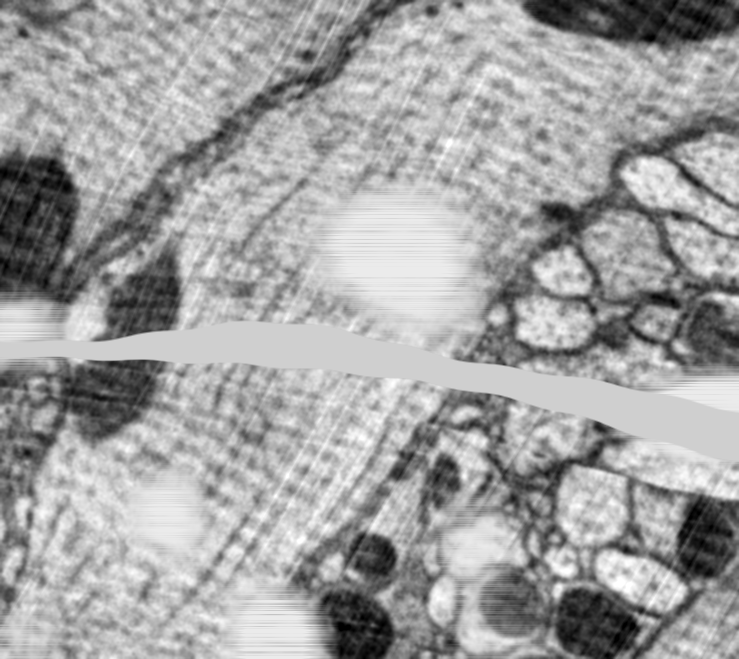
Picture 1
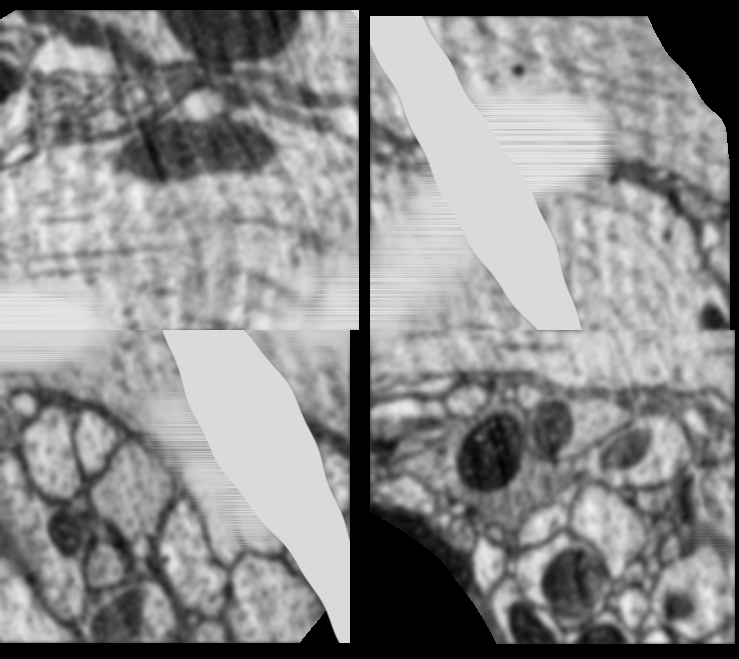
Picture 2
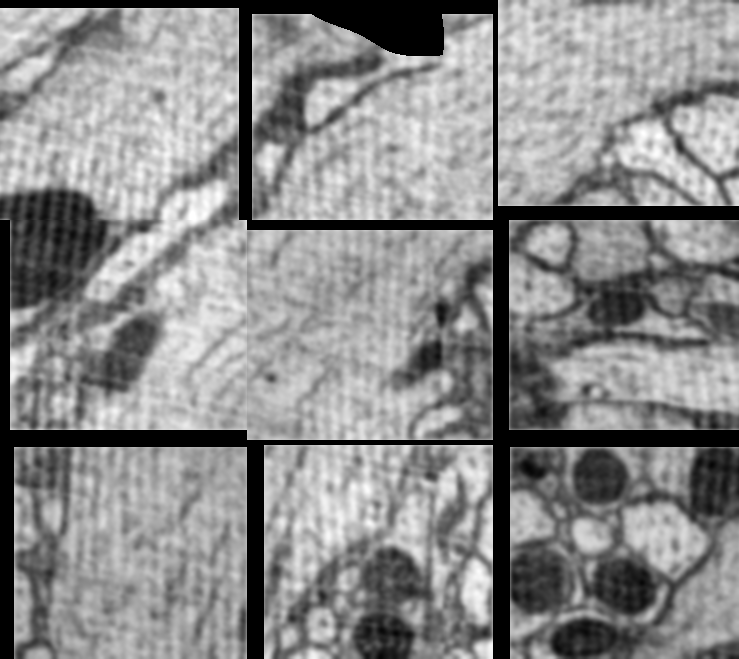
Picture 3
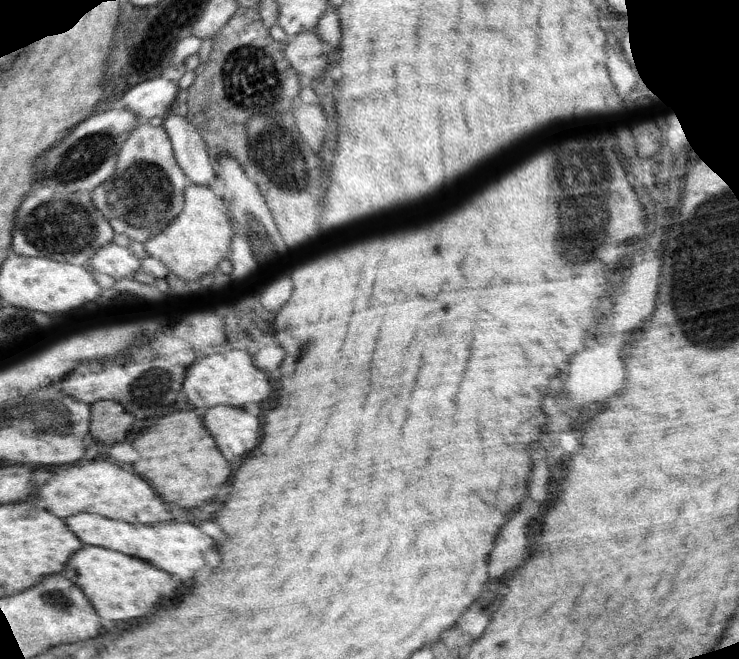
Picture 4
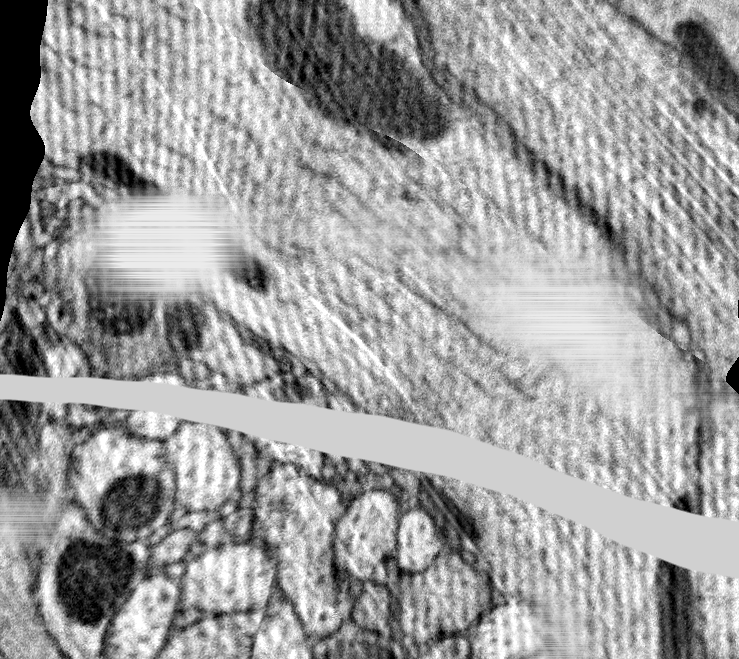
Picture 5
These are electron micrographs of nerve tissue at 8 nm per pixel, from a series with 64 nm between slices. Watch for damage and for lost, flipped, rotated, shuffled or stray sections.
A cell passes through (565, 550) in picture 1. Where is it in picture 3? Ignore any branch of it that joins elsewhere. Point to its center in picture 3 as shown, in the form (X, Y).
(592, 537)

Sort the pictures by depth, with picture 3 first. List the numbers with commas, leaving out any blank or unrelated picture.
3, 4, 2, 1, 5

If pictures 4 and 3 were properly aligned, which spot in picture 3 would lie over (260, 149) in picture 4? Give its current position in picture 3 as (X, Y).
(409, 584)

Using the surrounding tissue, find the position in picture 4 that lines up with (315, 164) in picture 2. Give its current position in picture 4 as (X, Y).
(546, 317)

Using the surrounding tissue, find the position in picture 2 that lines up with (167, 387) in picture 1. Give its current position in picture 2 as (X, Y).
(201, 191)

